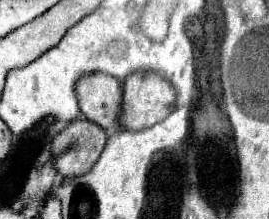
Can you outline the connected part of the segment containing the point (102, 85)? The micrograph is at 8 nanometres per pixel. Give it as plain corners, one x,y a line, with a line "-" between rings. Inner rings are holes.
105,73
83,75
83,79
75,85
77,103
85,119
109,133
119,131
117,117
121,109
121,91
121,81

